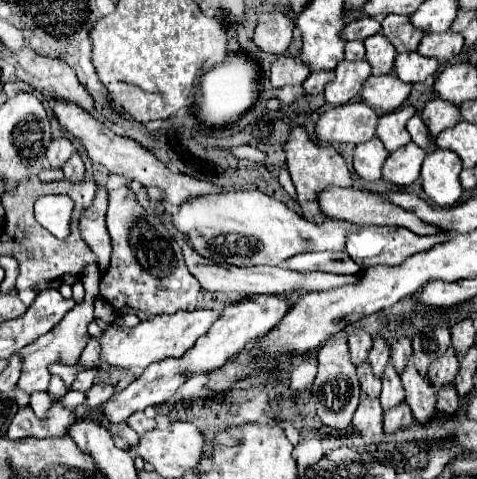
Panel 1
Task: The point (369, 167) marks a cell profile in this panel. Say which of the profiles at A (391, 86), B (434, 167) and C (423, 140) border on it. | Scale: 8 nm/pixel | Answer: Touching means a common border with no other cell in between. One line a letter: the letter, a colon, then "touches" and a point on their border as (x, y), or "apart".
A: apart
B: apart
C: apart

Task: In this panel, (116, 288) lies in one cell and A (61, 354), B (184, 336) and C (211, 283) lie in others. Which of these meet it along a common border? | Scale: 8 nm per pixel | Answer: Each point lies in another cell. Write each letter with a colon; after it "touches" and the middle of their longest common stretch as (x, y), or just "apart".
A: touches (99, 283)
B: touches (170, 313)
C: touches (189, 269)

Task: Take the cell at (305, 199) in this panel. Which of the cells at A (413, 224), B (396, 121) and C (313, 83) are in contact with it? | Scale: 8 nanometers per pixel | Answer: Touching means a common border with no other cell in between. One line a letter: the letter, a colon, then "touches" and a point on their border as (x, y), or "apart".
A: touches (323, 191)
B: apart
C: apart

